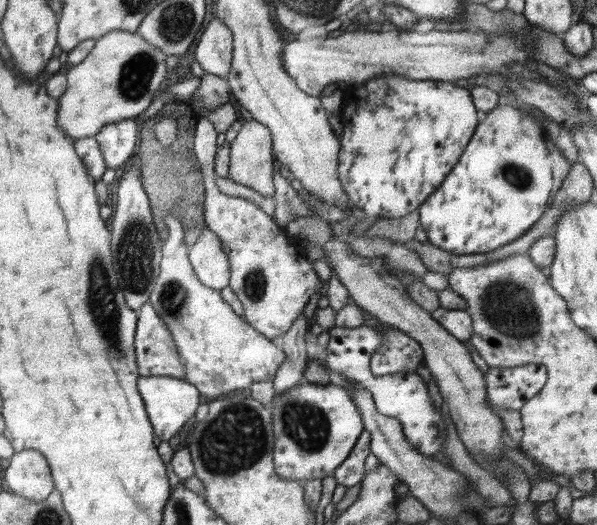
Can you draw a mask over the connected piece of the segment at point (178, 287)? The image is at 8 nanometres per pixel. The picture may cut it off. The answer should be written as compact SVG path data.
M168 215L164 221L168 227L169 236L162 246L159 274L149 301L158 317L162 317L162 322L178 347L181 363L185 366L185 380L198 388L201 395L211 400L225 396L236 389L247 392L252 383L273 381L280 365L285 361L284 350L253 329L243 317L234 313L231 306L222 300L221 291L206 287L198 279L188 257L190 251L185 243L182 223L172 215Z

